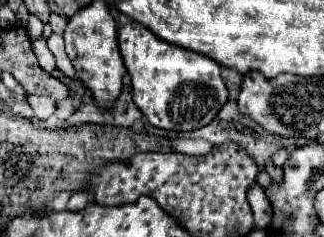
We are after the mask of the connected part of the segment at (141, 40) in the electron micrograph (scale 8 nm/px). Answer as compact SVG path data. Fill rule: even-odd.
M135 20L119 28L119 48L131 76L133 102L155 128L193 132L207 126L227 102L229 92L221 80L221 66L215 60L169 44Z

